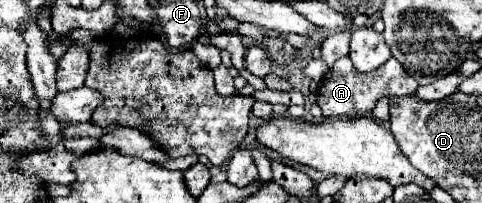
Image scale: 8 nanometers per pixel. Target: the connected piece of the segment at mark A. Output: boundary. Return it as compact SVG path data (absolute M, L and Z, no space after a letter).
M348 57L348 60L343 58L325 74L319 92L317 92L317 104L323 110L325 118L343 118L343 116L351 116L351 114L359 114L359 112L371 112L375 108L375 102L381 96L407 96L413 94L417 90L417 80L413 76L409 76L405 72L405 68L395 60L387 60L387 64L383 64L381 68L373 70L373 72L357 72L353 68L353 64Z

